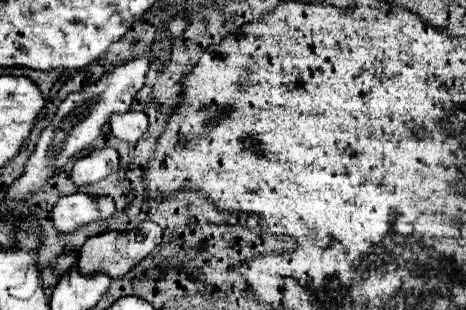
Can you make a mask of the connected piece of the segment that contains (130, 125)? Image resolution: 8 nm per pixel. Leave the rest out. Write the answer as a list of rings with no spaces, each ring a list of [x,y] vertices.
[[[128,110],[124,114],[112,114],[110,128],[114,138],[124,142],[136,142],[148,128],[148,116],[144,112],[134,112],[134,110]]]

